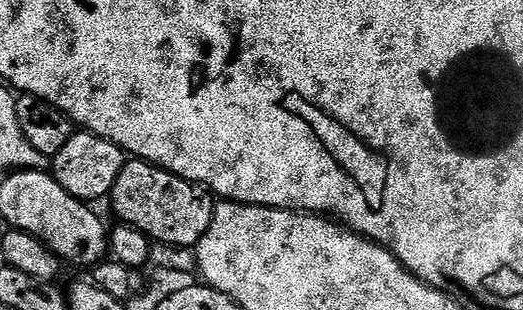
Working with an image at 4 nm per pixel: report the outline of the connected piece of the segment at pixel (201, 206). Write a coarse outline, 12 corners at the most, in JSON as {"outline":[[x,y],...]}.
{"outline":[[125,161],[113,212],[153,243],[195,247],[216,207],[205,187]]}

